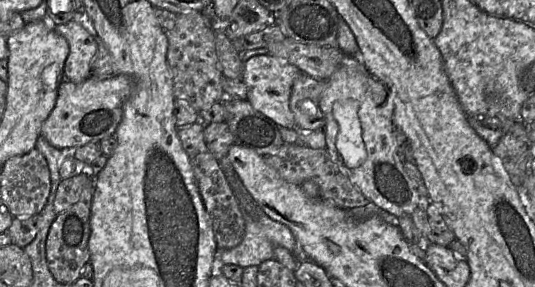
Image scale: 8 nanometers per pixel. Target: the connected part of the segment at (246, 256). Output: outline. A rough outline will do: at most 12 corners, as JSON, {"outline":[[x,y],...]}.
{"outline":[[256,203],[244,214],[242,241],[218,251],[218,263],[243,268],[293,252],[296,239]]}

